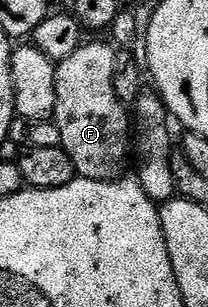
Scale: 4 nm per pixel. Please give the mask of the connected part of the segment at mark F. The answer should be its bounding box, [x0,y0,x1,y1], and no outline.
[54,42,130,181]

